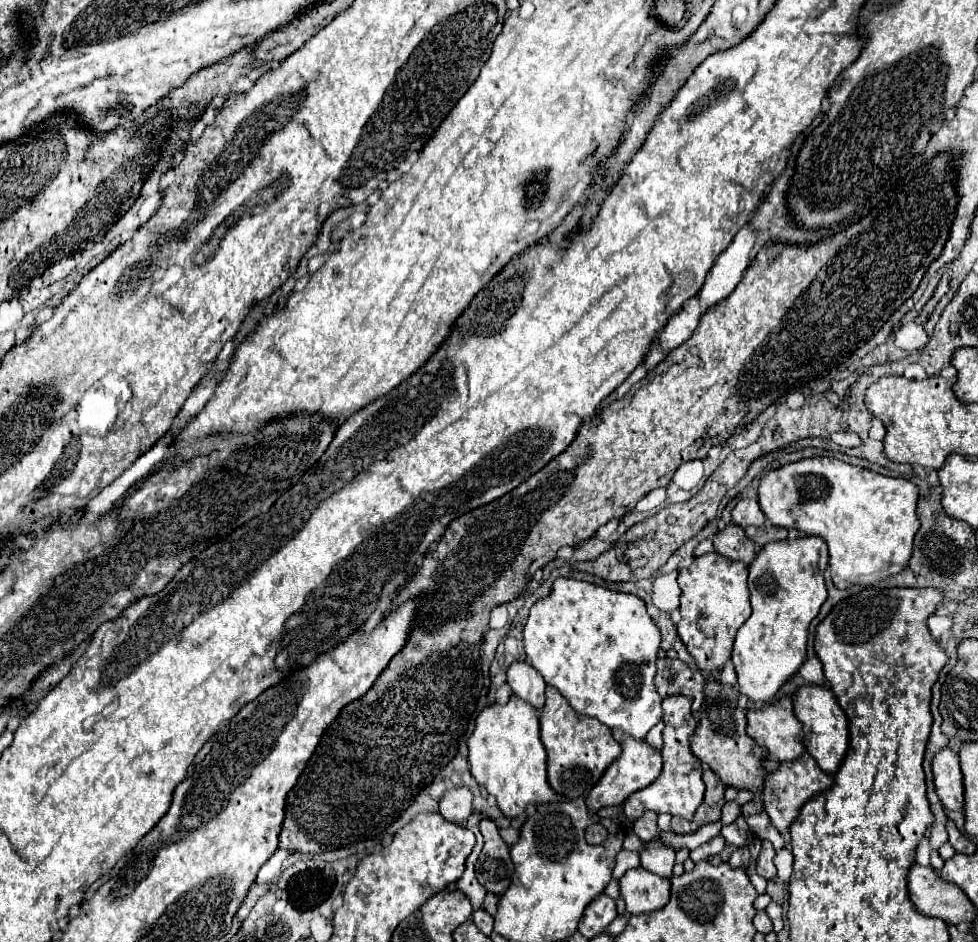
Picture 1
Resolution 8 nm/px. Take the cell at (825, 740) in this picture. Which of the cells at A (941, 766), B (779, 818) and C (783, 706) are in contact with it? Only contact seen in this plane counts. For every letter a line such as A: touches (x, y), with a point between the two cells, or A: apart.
A: apart
B: touches (818, 764)
C: touches (801, 722)

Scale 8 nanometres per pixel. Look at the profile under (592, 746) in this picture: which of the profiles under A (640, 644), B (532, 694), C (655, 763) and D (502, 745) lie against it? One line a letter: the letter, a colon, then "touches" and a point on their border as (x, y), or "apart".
A: touches (577, 710)
B: touches (544, 698)
C: touches (611, 763)
D: touches (546, 761)

